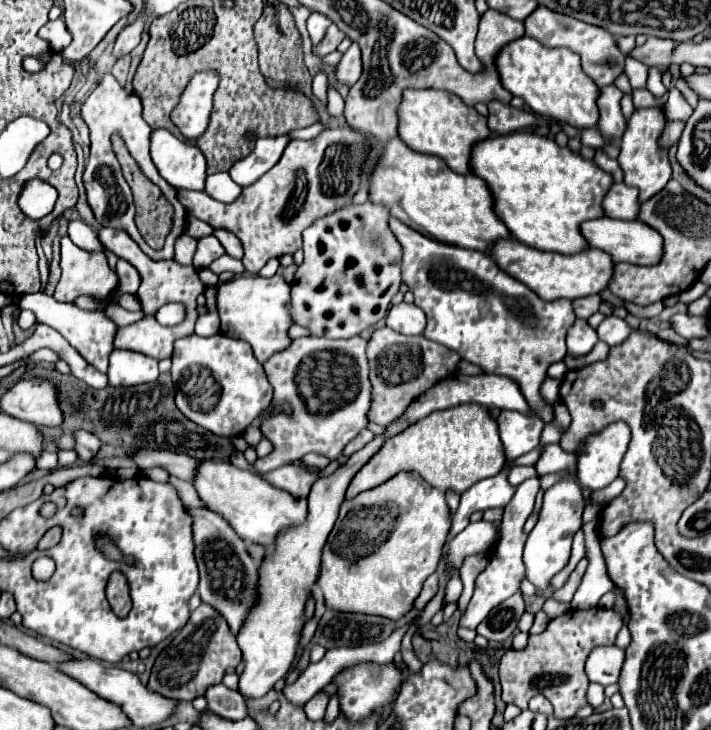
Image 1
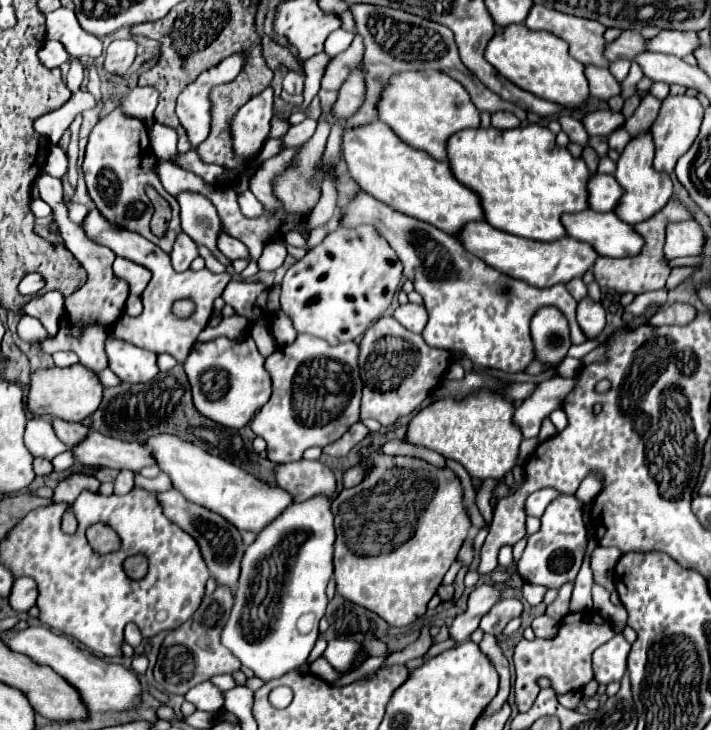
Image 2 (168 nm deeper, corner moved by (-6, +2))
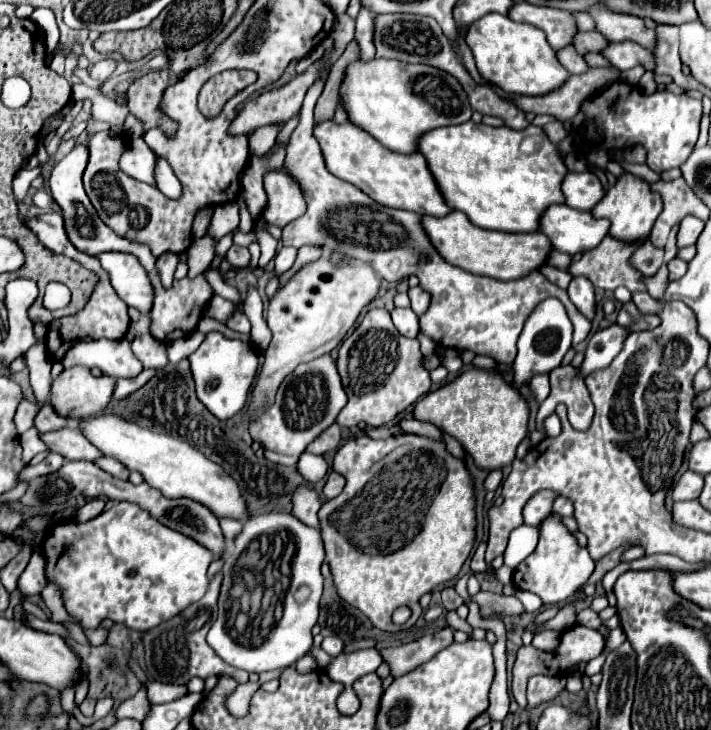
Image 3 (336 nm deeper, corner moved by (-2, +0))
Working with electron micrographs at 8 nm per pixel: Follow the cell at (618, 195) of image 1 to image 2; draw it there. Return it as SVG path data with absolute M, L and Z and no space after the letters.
M594 173L588 179L588 205L594 211L614 211L616 203L620 201L620 195L624 189L616 183L614 175L602 175Z

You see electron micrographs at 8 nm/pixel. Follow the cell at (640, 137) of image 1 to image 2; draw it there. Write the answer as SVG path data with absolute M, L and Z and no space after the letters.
M642 133L636 139L632 139L626 145L626 149L622 151L620 159L618 159L618 167L616 167L614 177L622 185L624 195L620 197L620 203L614 209L614 213L628 225L636 225L640 221L650 219L672 197L672 179L670 179L670 175L654 171L652 159L654 159L654 143L652 143L652 135L650 133Z

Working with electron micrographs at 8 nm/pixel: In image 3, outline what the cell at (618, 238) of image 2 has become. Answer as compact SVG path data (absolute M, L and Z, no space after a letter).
M552 205L540 219L540 231L546 233L554 249L572 257L596 249L596 245L608 235L608 229L608 219L596 219L592 213L568 205Z

